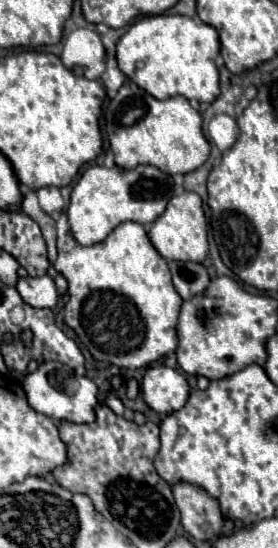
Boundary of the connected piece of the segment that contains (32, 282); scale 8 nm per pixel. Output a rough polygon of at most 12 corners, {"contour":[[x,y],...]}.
{"contour":[[50,276],[20,278],[16,290],[32,308],[54,308]]}

